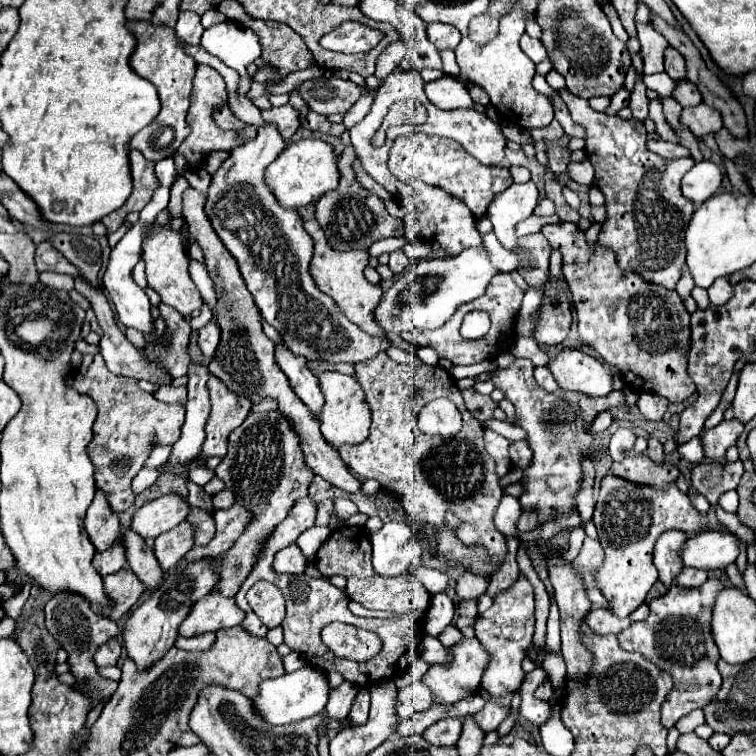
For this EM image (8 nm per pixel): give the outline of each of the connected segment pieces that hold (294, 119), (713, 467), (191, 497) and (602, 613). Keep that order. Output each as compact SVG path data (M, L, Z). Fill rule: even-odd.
M283 105L277 109L271 107L267 111L261 111L261 117L267 123L273 123L285 141L291 139L291 135L299 129L299 113L291 105Z
M701 463L691 471L691 487L701 493L711 505L717 503L719 495L737 487L743 475L743 463Z
M191 480L187 481L188 488L188 502L194 507L205 509L210 515L214 515L215 507L212 503L212 498L208 496L202 487L199 487Z
M593 609L591 615L587 615L587 625L599 635L607 635L607 633L617 635L625 627L629 627L629 619L619 619L607 609Z

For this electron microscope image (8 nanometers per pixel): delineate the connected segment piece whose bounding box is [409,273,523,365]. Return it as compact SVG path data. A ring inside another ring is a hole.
M499 273L491 279L491 283L487 285L487 291L481 297L477 297L475 301L469 301L467 305L461 305L443 327L433 329L433 331L421 331L421 339L409 339L409 341L421 347L433 347L439 357L449 359L453 365L473 365L485 359L495 359L503 351L509 351L515 343L515 317L517 317L517 311L521 309L521 299L523 299L523 291L515 283L515 279L509 273ZM473 309L483 309L489 313L491 329L485 337L469 341L459 335L459 327L461 327L463 317Z

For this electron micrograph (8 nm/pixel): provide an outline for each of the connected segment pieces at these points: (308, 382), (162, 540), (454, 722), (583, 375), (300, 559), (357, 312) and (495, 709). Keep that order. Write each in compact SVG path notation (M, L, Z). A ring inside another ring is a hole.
M279 345L277 347L275 359L277 359L279 367L283 369L283 373L287 375L287 379L289 379L291 389L295 391L295 395L319 419L321 409L325 405L325 399L323 399L323 393L321 393L317 375L307 369L307 361L303 361L303 357L295 357L289 349L285 349L285 345Z
M183 521L175 529L159 535L155 539L153 551L155 551L155 557L161 563L163 571L171 571L171 569L177 567L177 563L185 557L185 553L191 547L193 547L191 525L187 525L187 521Z
M443 719L423 731L421 737L431 745L455 745L461 733L461 725L461 719Z
M573 347L553 357L549 361L549 369L557 385L565 391L585 393L589 397L603 397L611 393L611 375L603 363Z
M293 543L293 545L281 549L279 553L275 553L275 559L273 559L271 569L273 569L275 573L285 573L285 575L303 573L303 571L305 571L305 555L303 555L301 549Z
M317 219L313 221L305 221L305 231L313 237L315 241L315 255L311 261L311 275L315 279L315 283L319 285L319 289L333 297L335 303L339 305L339 309L343 309L345 317L355 323L357 327L361 327L365 333L371 333L375 337L383 337L383 331L375 325L375 321L371 321L371 309L375 309L375 305L381 299L381 287L379 285L371 285L365 277L363 277L363 269L367 267L367 259L369 253L367 251L333 251L327 245L327 239L323 235L321 225L317 223Z
M487 701L483 711L475 713L473 719L477 721L477 725L483 729L483 731L495 731L499 727L499 723L507 717L507 709L503 705L499 705L497 701Z

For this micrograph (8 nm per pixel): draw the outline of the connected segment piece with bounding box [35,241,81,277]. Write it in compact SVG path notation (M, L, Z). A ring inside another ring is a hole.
M49 241L37 245L35 265L37 265L39 273L41 271L57 271L57 273L65 273L65 275L71 275L71 277L81 277L79 269L73 263L69 263Z

